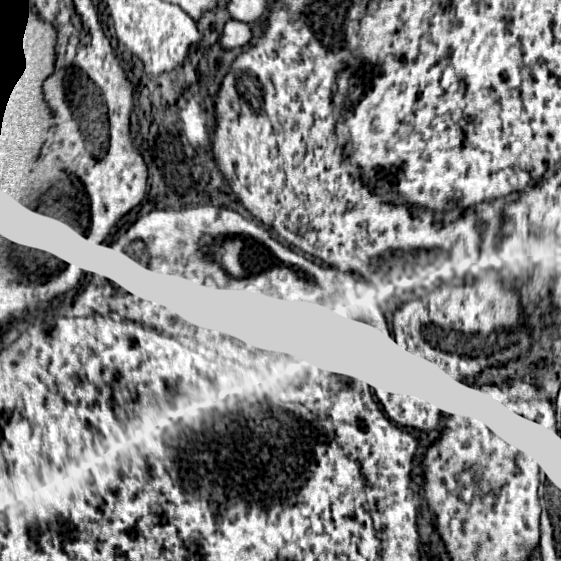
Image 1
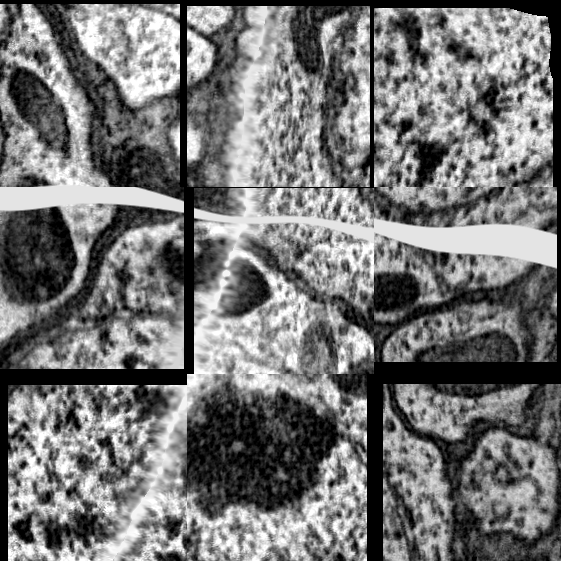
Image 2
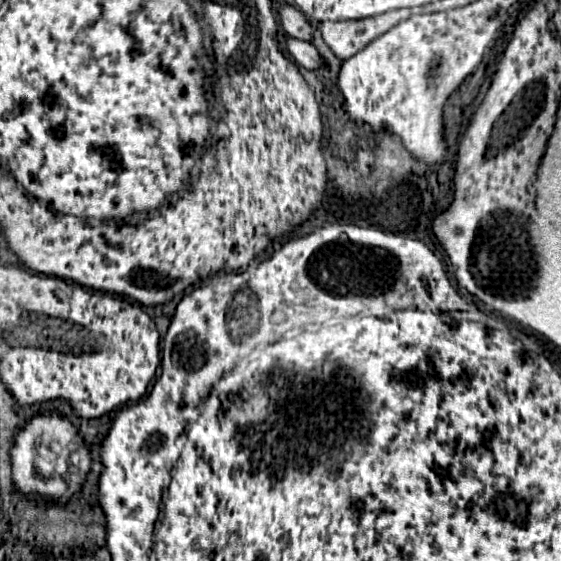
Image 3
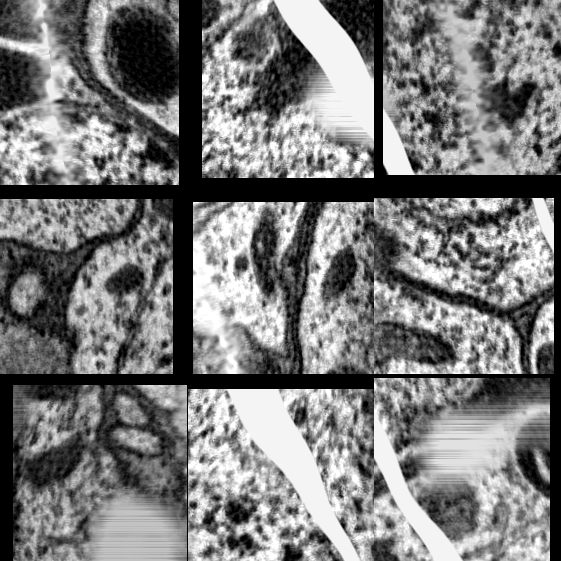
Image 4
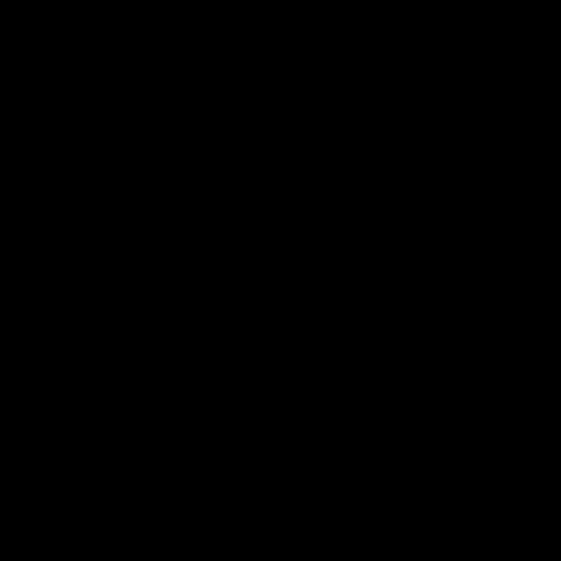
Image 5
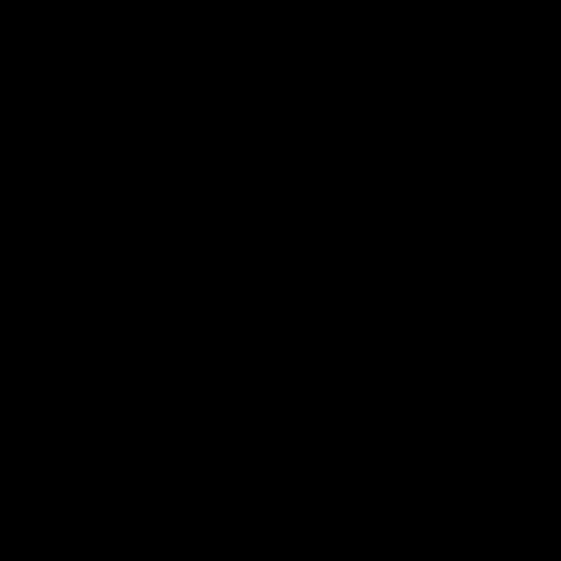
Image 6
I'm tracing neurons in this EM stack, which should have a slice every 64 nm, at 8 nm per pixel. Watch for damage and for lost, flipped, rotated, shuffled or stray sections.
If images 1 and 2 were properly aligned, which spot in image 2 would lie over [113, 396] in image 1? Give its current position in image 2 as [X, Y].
[127, 410]

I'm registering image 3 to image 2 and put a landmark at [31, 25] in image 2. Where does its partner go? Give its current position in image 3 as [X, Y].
[531, 32]

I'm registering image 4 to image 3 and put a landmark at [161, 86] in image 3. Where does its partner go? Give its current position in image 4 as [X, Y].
[356, 483]

